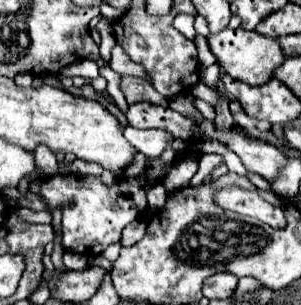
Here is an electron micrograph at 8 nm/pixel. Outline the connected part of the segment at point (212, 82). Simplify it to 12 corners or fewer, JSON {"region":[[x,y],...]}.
{"region":[[217,62],[201,70],[201,81],[212,90],[219,85]]}

